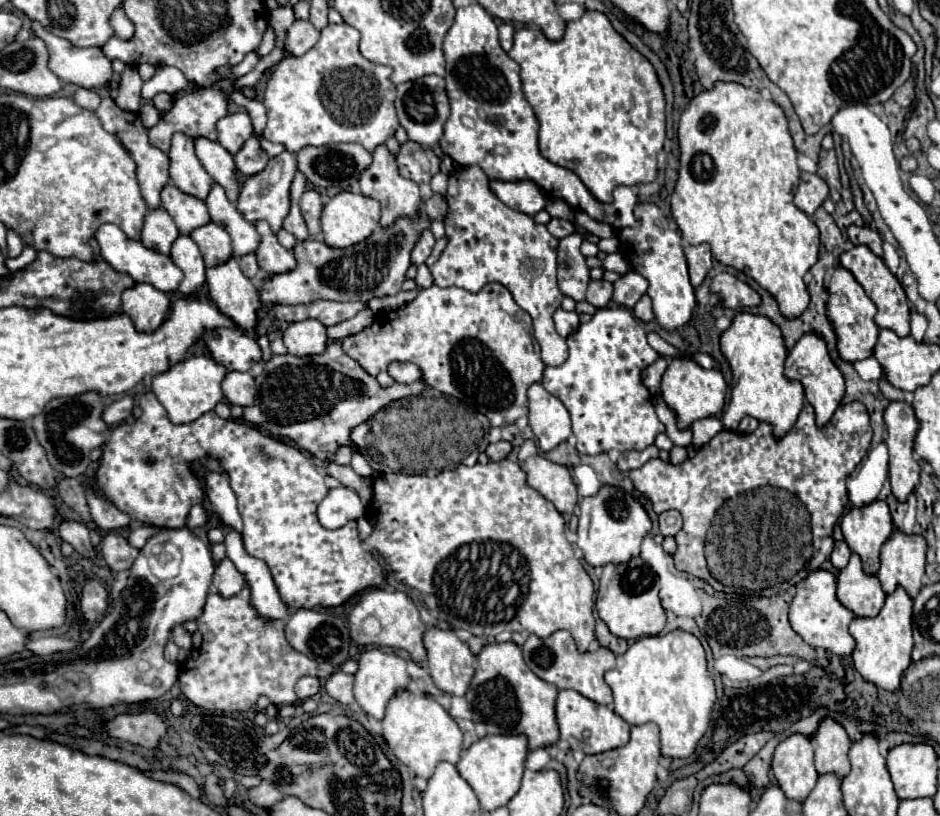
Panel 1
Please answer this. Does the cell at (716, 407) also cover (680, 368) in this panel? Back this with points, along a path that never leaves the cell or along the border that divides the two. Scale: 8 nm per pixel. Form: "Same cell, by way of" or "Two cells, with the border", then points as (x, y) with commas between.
Same cell, by way of (717, 403), (703, 392), (692, 375)

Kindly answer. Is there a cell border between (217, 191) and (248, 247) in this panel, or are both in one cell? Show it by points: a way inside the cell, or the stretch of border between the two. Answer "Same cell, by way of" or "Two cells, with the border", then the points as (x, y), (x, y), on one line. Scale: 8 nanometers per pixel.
Same cell, by way of (242, 227), (251, 238)

